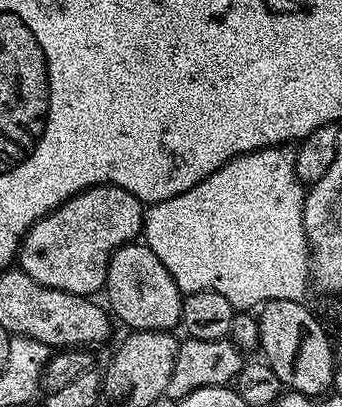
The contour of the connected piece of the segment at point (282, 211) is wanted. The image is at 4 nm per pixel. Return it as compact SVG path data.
M288 145L268 146L266 150L238 154L230 162L223 164L223 168L211 172L211 176L207 176L207 180L199 180L199 184L195 184L195 188L187 188L187 192L183 192L179 196L171 196L171 200L152 203L145 212L143 241L146 246L151 248L151 252L155 252L155 256L159 256L159 260L163 260L163 268L167 268L167 272L171 272L171 276L177 287L181 289L182 295L203 292L204 290L219 292L219 296L227 296L227 300L237 312L252 311L254 308L264 306L266 302L271 300L300 302L306 297L304 295L305 289L310 289L311 286L309 242L305 238L305 229L301 226L306 193L306 187L297 175L297 160L294 151Z

